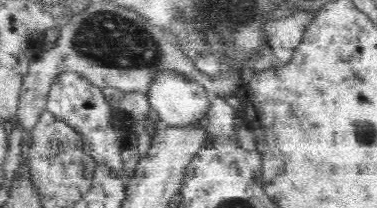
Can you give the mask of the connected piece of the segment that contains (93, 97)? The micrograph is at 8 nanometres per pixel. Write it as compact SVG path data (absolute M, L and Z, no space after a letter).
M77 71L62 72L52 84L47 94L46 109L56 119L77 129L82 138L83 150L98 166L108 166L112 172L123 169L122 150L132 146L135 137L132 132L134 120L121 108L115 108L104 98L102 90L86 76Z

